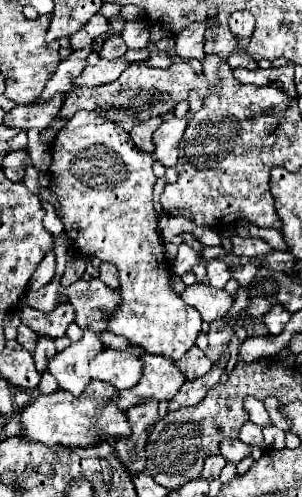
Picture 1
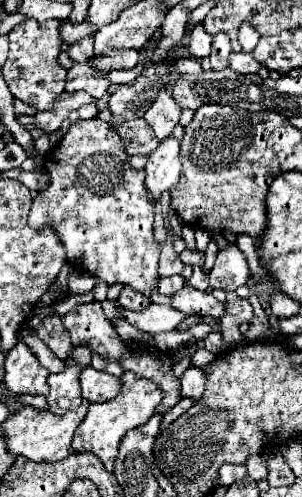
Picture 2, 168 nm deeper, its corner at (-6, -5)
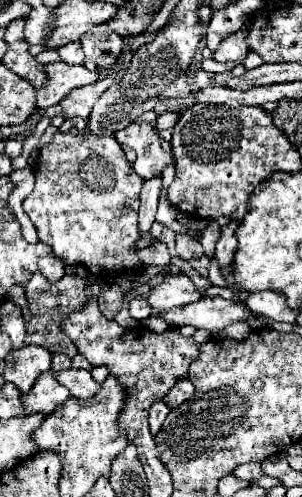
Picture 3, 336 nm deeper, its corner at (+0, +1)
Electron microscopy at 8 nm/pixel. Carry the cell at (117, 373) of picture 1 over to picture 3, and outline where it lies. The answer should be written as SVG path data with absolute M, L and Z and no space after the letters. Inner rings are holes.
M51 369L51 375L63 387L69 389L71 397L77 397L77 399L91 399L99 389L99 383L95 383L91 373L85 369L67 369L67 371L53 371Z

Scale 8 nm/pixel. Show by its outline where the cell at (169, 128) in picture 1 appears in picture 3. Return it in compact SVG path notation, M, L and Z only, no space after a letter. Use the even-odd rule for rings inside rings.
M149 179L145 181L141 189L141 207L139 207L139 235L145 235L151 231L151 225L155 221L157 203L159 203L159 191L161 191L161 179Z

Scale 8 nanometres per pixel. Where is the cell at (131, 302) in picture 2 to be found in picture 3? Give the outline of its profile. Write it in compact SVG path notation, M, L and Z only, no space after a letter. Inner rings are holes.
M137 297L137 299L133 299L133 301L129 303L129 311L131 311L131 317L137 319L137 321L143 321L143 319L147 319L147 317L153 315L153 309L151 309L151 307L147 305L147 301L141 299L141 297Z

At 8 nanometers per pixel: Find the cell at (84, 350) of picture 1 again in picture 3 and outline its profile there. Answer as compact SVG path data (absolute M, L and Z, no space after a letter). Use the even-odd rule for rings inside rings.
M41 373L39 379L35 381L33 389L25 395L21 395L21 405L25 409L25 415L41 413L49 415L55 411L55 407L63 405L69 399L69 389L65 389L61 383L57 383L51 373Z

